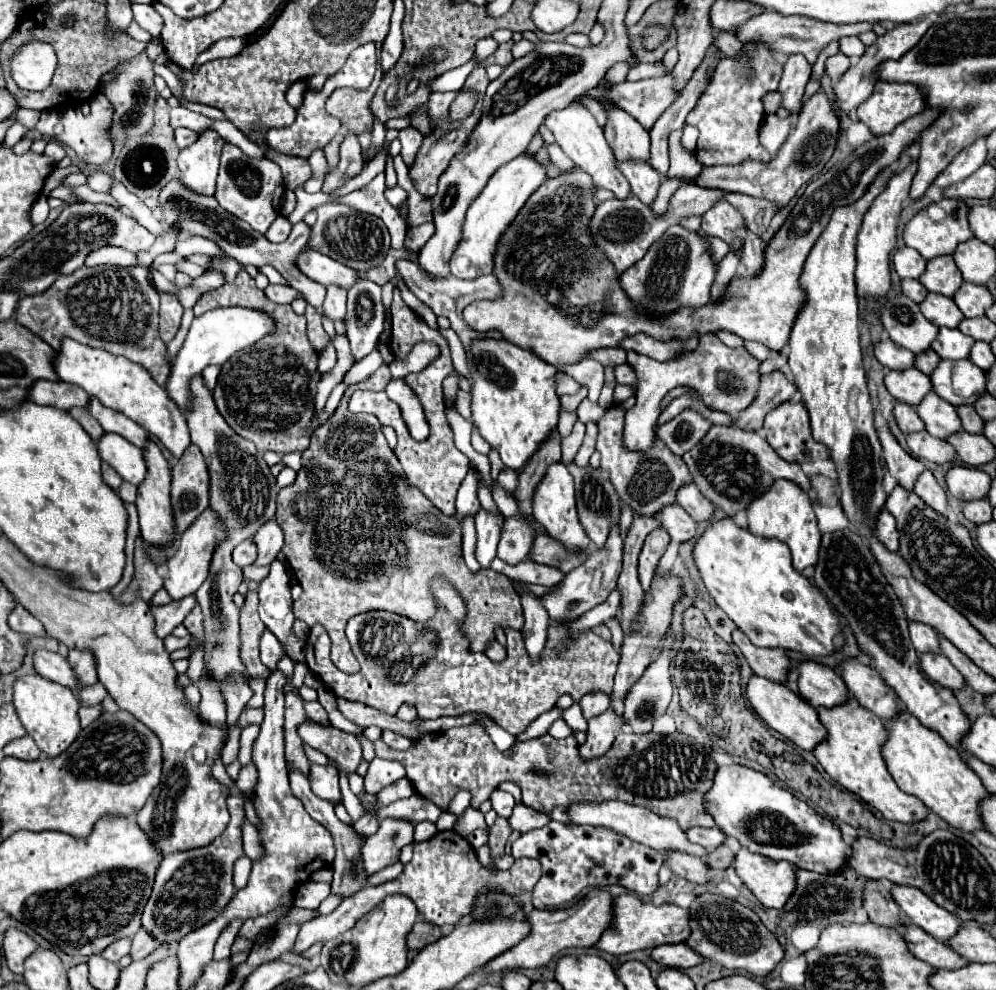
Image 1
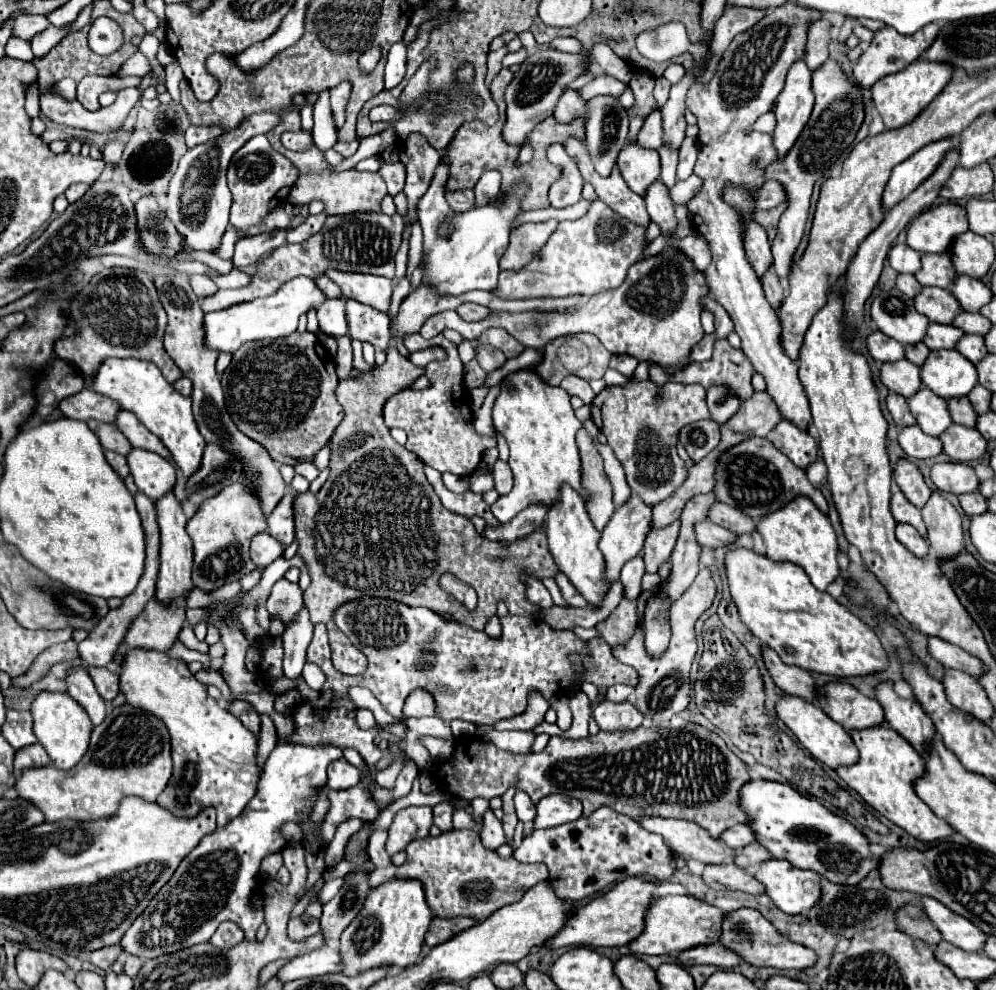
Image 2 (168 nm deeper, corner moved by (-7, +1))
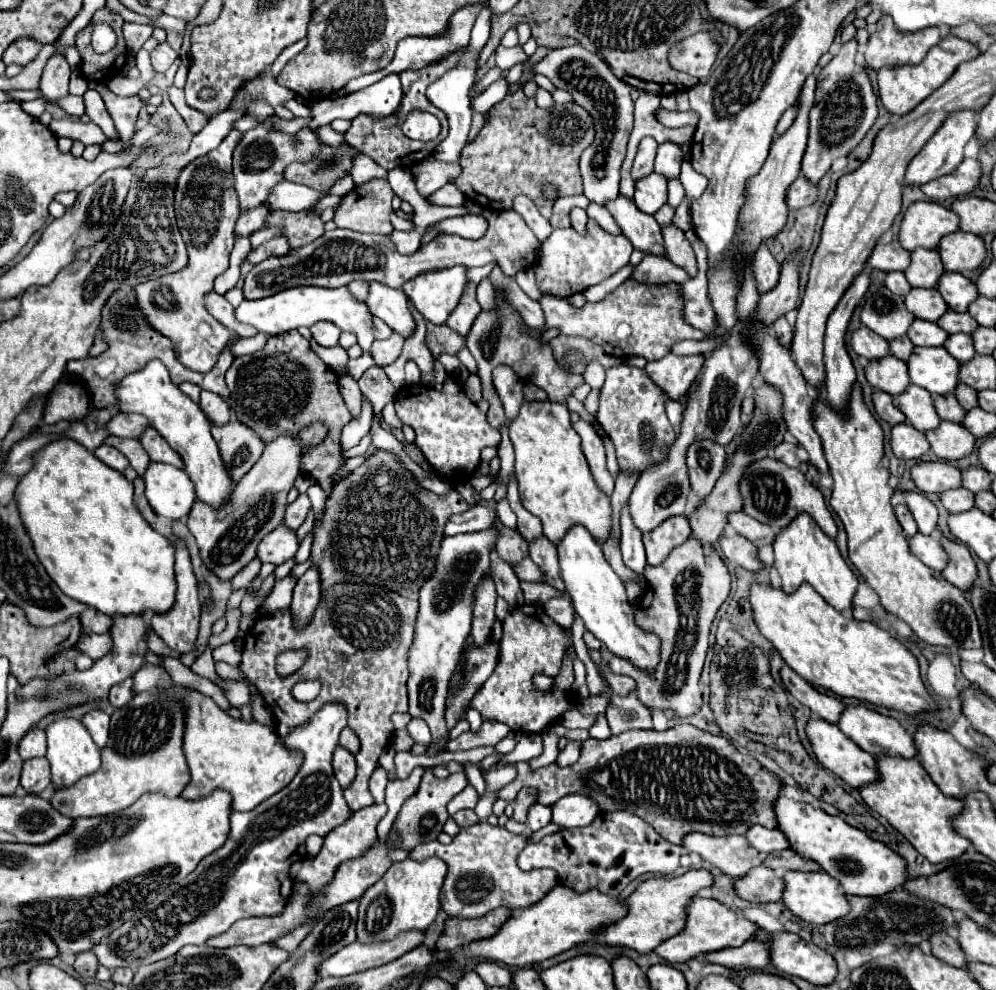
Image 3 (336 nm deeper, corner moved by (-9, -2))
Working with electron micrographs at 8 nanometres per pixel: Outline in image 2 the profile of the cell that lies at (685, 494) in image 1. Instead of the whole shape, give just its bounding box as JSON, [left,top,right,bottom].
[707,502,755,534]

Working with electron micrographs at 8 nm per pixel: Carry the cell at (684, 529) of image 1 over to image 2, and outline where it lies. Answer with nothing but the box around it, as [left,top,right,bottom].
[695,520,735,548]

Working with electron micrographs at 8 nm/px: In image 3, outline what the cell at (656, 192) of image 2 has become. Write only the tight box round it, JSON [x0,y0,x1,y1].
[663,225,697,277]

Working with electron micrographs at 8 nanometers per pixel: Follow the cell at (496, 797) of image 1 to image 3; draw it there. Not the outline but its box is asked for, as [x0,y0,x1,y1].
[527,805,551,831]

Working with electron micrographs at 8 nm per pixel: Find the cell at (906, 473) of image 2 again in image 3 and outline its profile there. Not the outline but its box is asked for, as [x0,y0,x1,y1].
[905,493,937,535]

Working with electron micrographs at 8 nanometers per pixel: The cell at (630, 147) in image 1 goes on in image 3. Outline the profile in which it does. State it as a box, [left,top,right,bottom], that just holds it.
[635,173,667,215]

